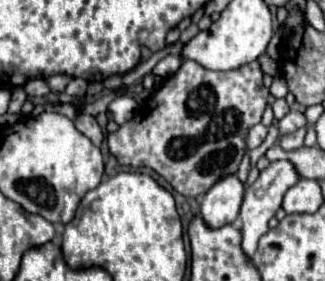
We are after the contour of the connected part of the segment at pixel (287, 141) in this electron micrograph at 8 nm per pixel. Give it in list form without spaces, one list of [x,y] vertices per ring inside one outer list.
[[[298,128],[296,132],[284,134],[284,136],[278,140],[278,144],[280,144],[284,150],[302,148],[302,146],[304,146],[304,134],[306,134],[306,128]]]

